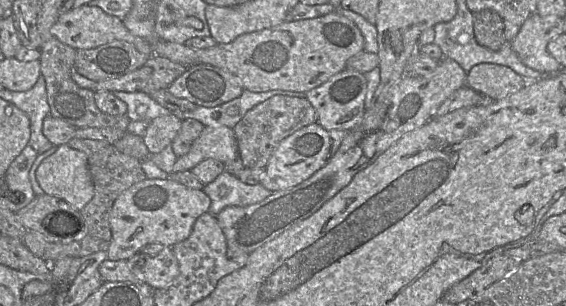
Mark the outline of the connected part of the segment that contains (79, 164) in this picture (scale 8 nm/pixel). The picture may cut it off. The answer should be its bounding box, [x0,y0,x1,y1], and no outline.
[35,144,94,210]

